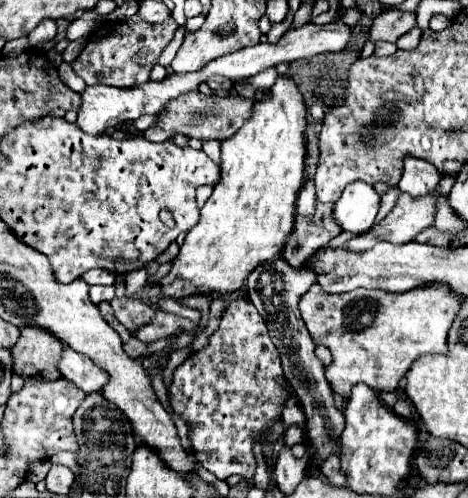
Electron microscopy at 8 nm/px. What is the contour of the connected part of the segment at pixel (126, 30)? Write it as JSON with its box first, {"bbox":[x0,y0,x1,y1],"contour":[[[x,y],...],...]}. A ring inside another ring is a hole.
{"bbox":[72,16,176,88],"contour":[[[170,16],[166,22],[148,24],[140,18],[116,20],[106,26],[100,26],[80,52],[80,56],[72,62],[74,72],[88,84],[106,84],[116,88],[130,88],[148,80],[152,66],[158,62],[160,52],[172,40],[176,30],[176,22]]]}

